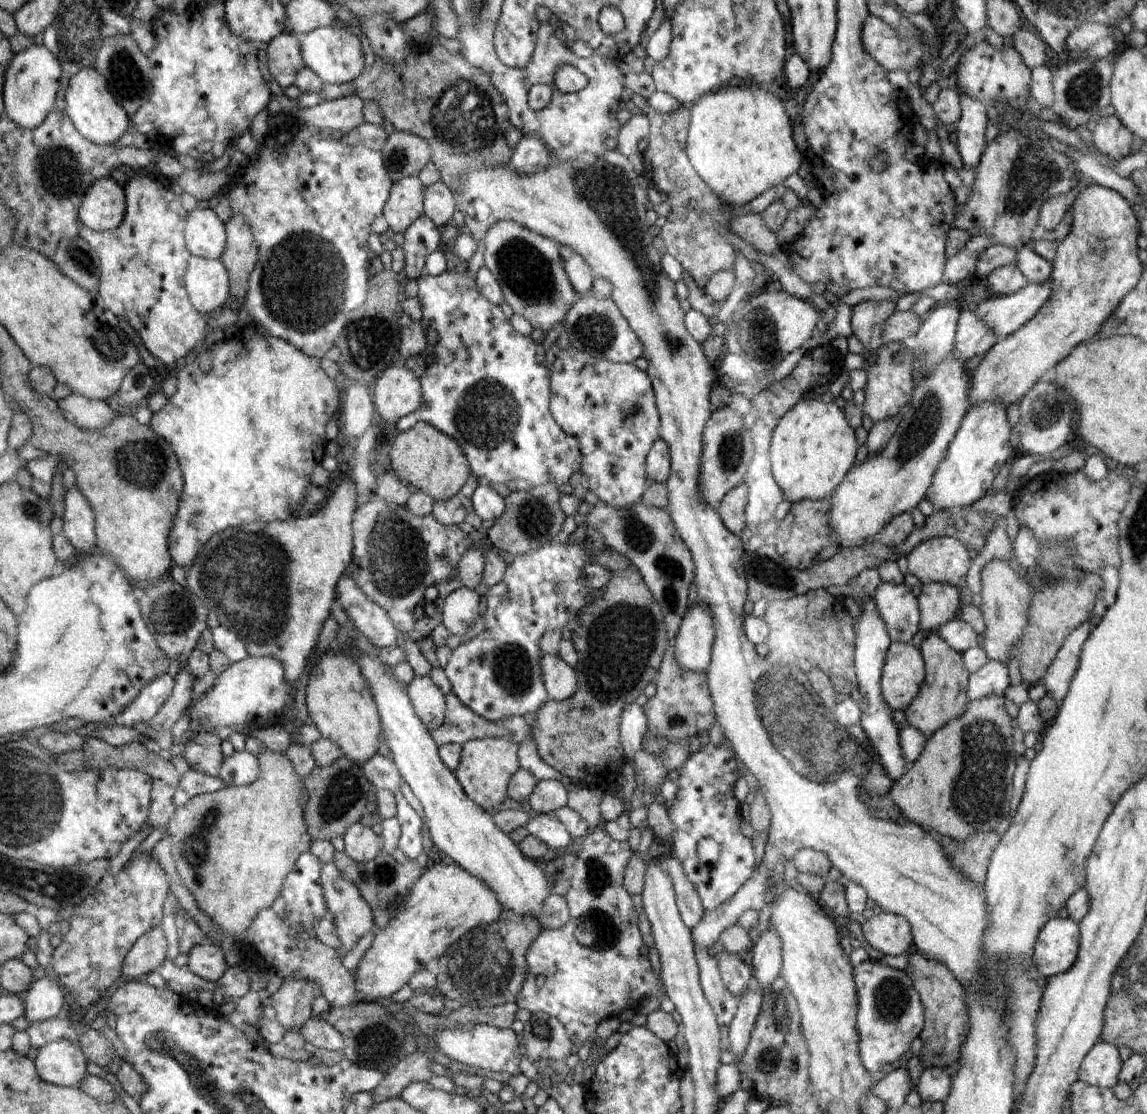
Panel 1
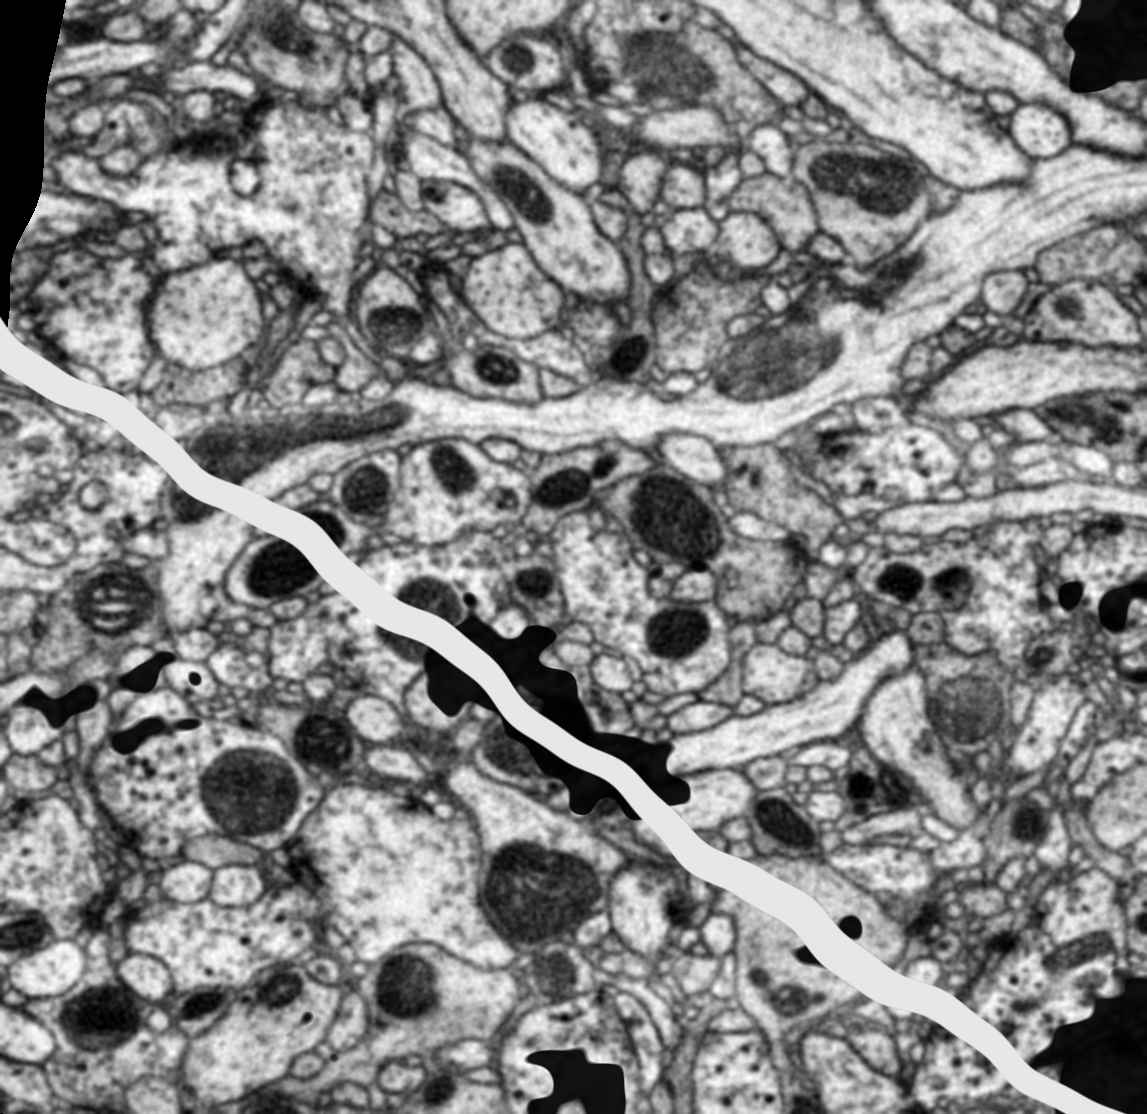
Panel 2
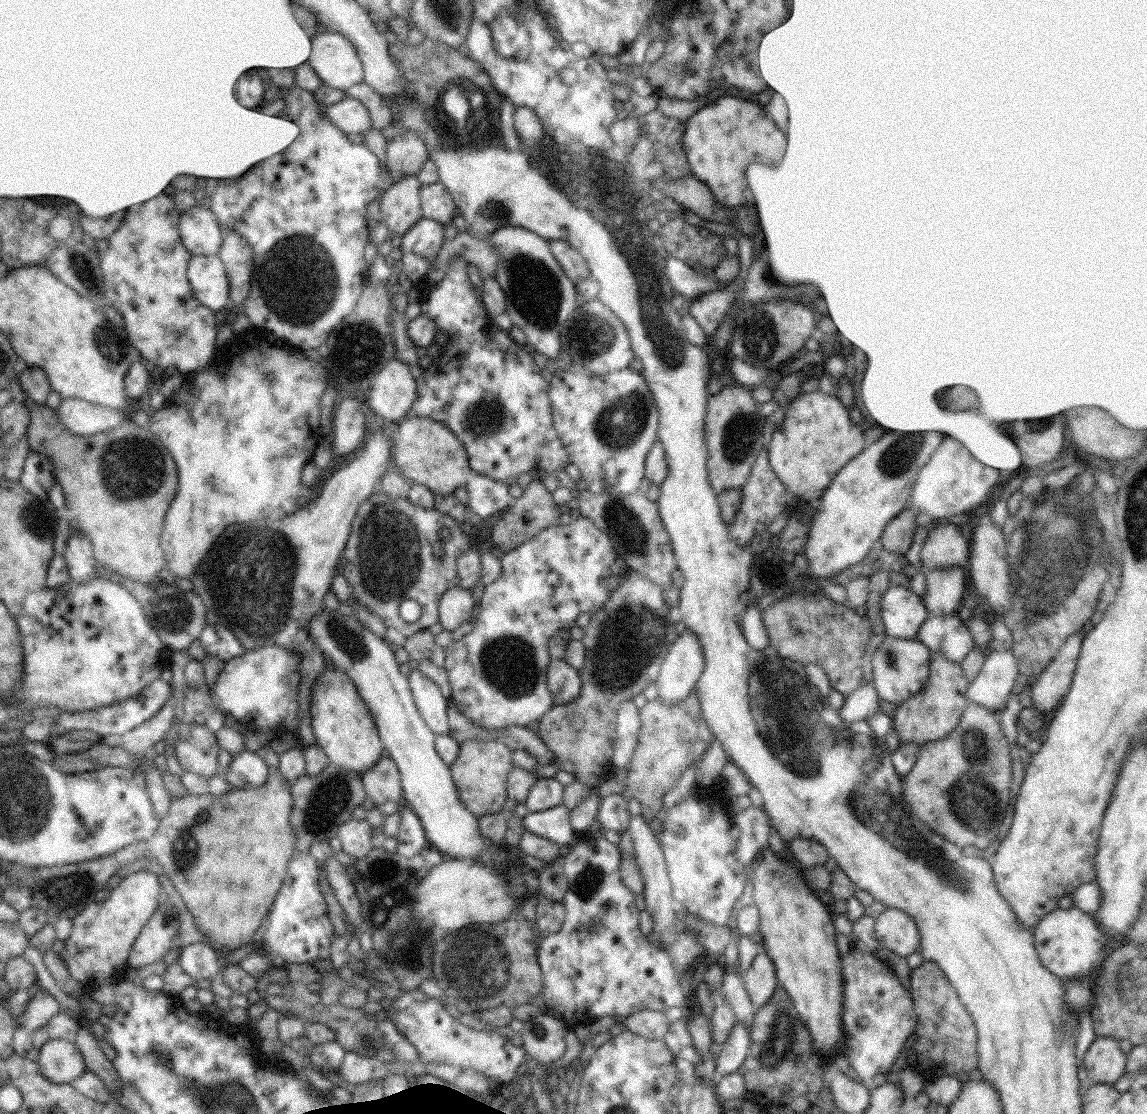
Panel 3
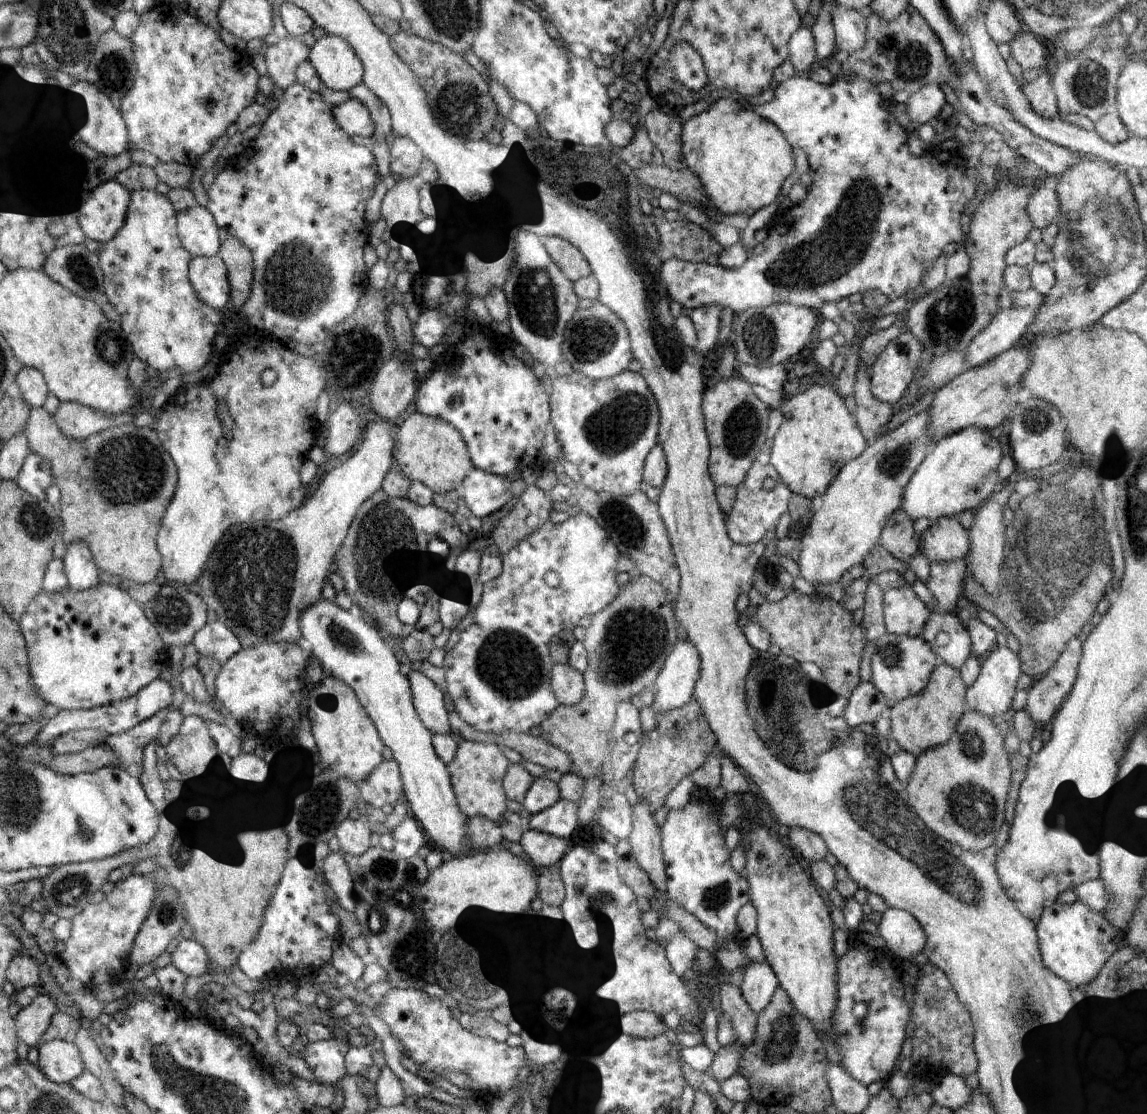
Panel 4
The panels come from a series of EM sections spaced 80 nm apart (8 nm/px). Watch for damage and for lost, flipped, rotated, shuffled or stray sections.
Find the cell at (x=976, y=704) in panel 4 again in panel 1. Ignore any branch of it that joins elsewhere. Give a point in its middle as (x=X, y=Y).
(x=993, y=680)

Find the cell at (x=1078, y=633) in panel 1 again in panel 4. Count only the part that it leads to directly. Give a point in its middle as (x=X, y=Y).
(x=1045, y=698)

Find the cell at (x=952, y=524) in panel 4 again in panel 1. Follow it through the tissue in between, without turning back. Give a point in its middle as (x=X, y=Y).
(x=940, y=561)

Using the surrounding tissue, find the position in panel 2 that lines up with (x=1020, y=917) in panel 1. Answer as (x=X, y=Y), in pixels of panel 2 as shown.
(x=1007, y=165)

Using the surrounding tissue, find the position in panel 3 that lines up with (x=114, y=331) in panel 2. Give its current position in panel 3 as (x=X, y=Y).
(x=708, y=60)

